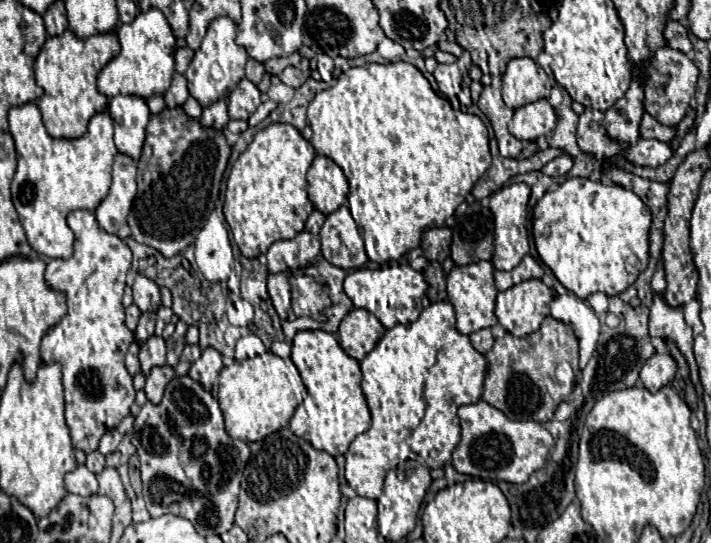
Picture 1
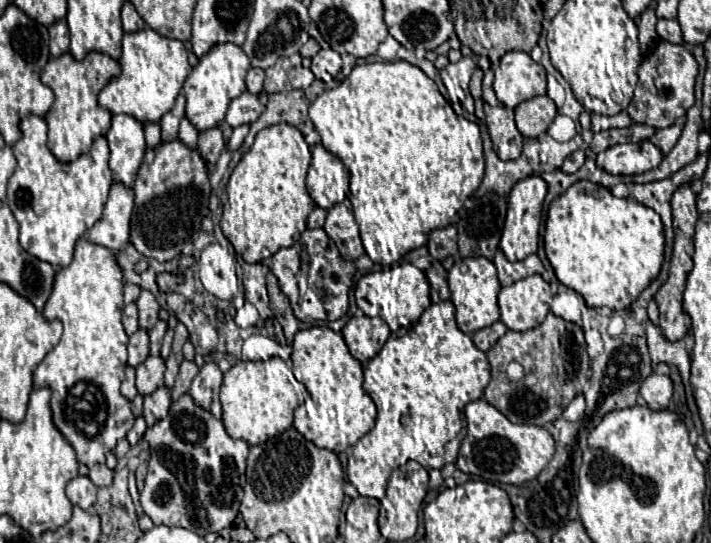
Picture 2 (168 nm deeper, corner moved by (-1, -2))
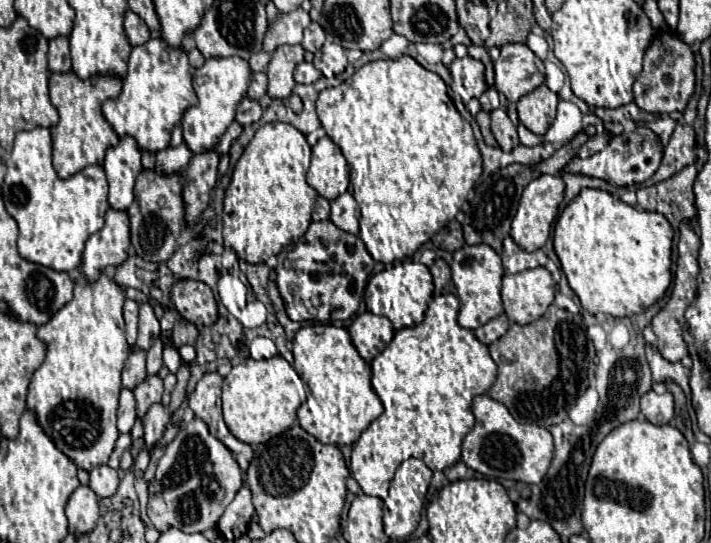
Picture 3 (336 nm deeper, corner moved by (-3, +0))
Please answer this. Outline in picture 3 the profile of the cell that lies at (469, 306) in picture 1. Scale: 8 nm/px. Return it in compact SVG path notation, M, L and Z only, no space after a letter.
M465 245L459 251L455 251L451 273L461 303L461 311L459 311L461 327L477 329L479 325L485 325L487 321L503 313L503 303L501 303L503 265L501 265L501 257L489 245Z

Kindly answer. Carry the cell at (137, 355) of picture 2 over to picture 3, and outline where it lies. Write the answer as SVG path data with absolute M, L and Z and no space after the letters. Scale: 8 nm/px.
M133 347L131 355L129 355L127 363L125 363L125 369L123 369L123 387L135 389L137 383L141 383L145 377L147 377L145 351L139 349L139 347Z

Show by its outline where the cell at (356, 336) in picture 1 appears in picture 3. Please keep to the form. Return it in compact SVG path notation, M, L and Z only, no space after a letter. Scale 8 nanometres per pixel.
M361 313L353 319L349 327L351 341L357 349L357 353L365 359L371 361L375 359L393 339L393 325L385 317L377 317L373 313Z

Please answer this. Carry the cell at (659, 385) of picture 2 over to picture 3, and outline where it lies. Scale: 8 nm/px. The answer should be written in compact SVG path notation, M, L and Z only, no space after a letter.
M653 389L647 391L641 399L641 413L655 425L669 423L673 419L673 395L669 391L665 391L663 395L655 393Z

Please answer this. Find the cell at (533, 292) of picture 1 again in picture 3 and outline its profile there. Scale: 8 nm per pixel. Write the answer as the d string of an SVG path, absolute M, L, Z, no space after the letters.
M545 267L527 269L503 277L503 307L511 323L527 325L537 321L555 297L555 283Z

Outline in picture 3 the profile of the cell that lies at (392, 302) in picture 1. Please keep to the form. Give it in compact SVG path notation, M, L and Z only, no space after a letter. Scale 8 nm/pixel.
M403 259L387 265L383 271L373 275L365 287L365 305L373 315L387 317L393 323L393 329L399 331L403 327L411 327L423 321L423 313L427 309L427 303L431 301L434 285L431 281L431 273L423 263Z

